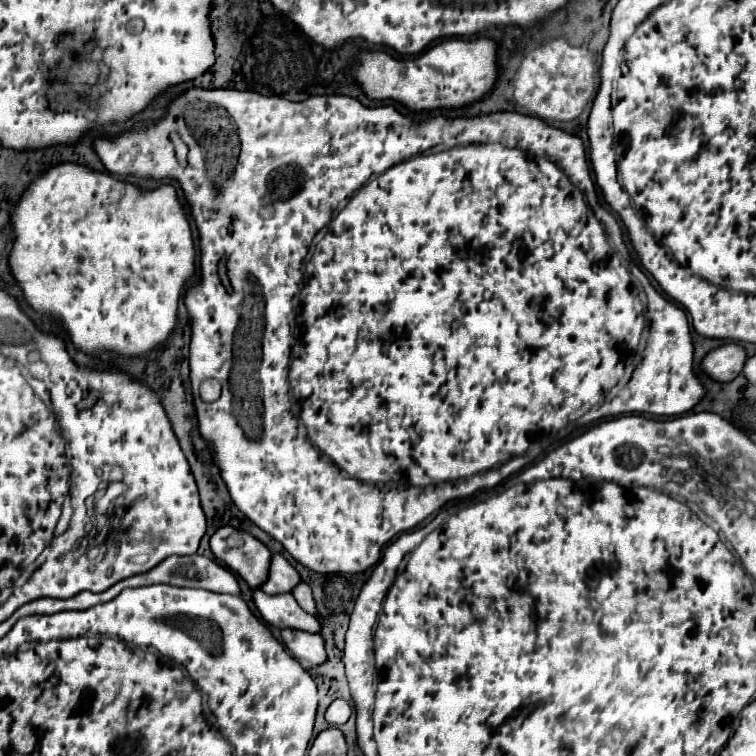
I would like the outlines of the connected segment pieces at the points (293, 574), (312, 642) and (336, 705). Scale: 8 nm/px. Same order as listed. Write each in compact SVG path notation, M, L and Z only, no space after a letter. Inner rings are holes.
M274 554L272 564L270 564L270 574L262 590L272 596L286 594L286 592L292 592L294 584L298 582L300 582L300 574L288 564L288 560L282 554Z
M282 630L282 640L284 640L284 646L298 660L308 660L314 666L324 664L328 660L324 640L318 634L300 632L300 630Z
M334 700L334 702L328 706L328 710L326 710L326 722L332 724L332 726L342 726L342 724L348 722L350 714L352 714L352 710L350 710L348 702L344 702L344 700Z

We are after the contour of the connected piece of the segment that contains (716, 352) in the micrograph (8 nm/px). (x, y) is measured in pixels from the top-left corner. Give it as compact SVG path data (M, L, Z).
M724 344L710 350L704 356L700 368L706 376L710 376L716 382L730 382L742 372L744 362L746 362L746 352L742 346Z

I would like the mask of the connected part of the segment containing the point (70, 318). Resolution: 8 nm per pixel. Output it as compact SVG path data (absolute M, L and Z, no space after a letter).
M60 164L60 166L54 166L48 172L40 174L30 184L30 188L24 192L24 196L20 198L20 202L12 210L12 226L16 230L16 240L14 240L14 246L10 252L10 266L12 266L12 274L18 280L28 304L36 312L42 312L42 314L58 320L58 324L68 330L72 342L80 350L84 350L86 354L118 352L118 354L142 356L170 336L170 332L176 326L178 294L184 288L184 282L194 274L194 244L192 244L190 222L186 218L184 208L180 206L180 202L176 198L174 186L162 184L160 188L146 192L134 184L120 182L110 174L98 174L98 172L94 172L86 166L80 166L80 164Z

